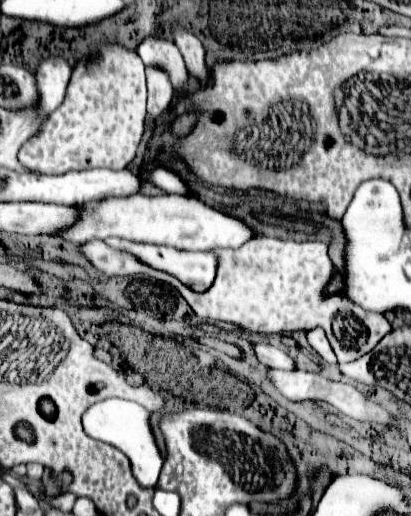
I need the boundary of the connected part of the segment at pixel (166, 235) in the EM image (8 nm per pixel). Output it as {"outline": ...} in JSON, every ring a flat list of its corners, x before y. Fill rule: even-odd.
{"outline":[[133,195,131,199,105,199,99,203,79,205,83,219,71,227,71,235,61,235,67,241,85,245,95,239,105,239,111,235,125,237,139,243,171,245,185,251,211,251,211,249,239,249,247,241,255,239,257,233,243,219,223,213,215,207,205,205,197,197,183,195]]}

